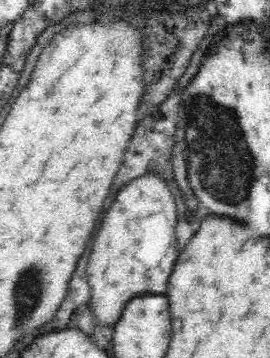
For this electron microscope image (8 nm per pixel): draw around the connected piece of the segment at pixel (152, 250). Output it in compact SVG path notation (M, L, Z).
M147 173L118 189L94 239L86 269L95 325L113 328L121 317L123 306L132 297L143 295L145 291L165 293L169 275L179 255L175 225L175 197L161 175Z

